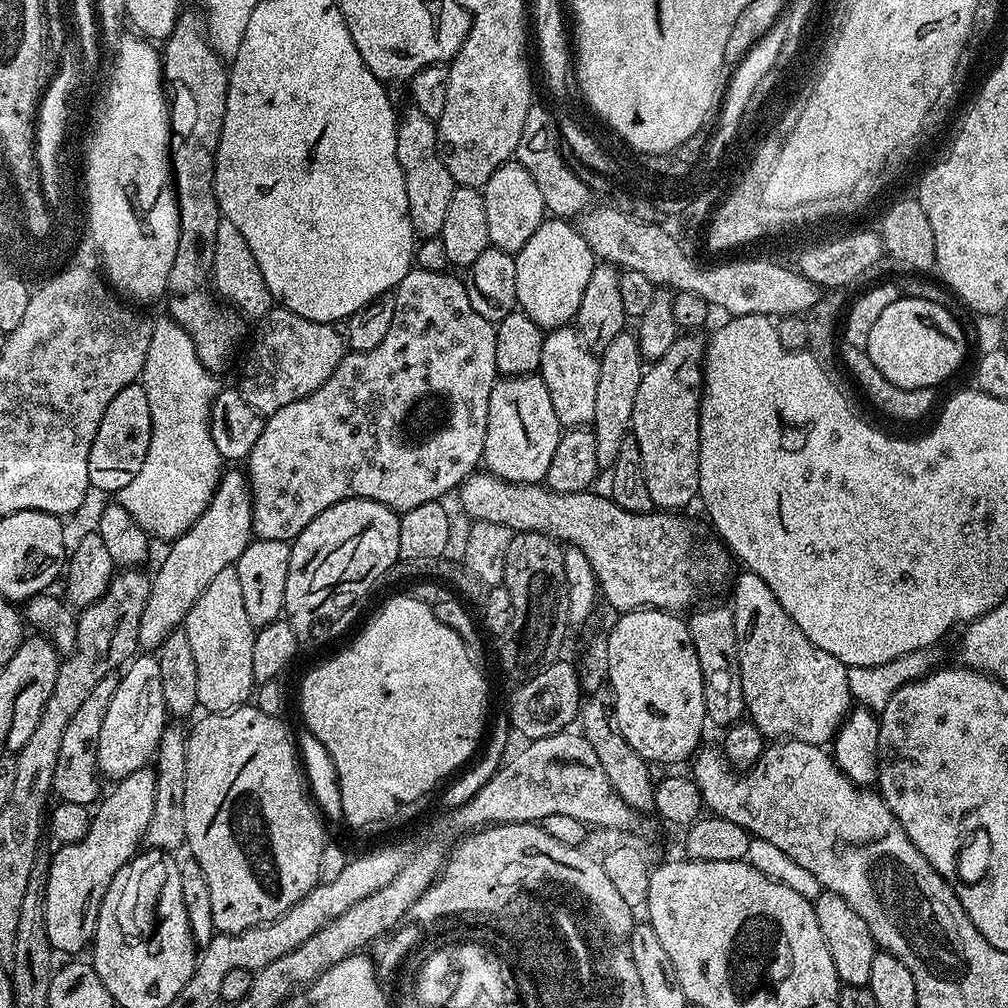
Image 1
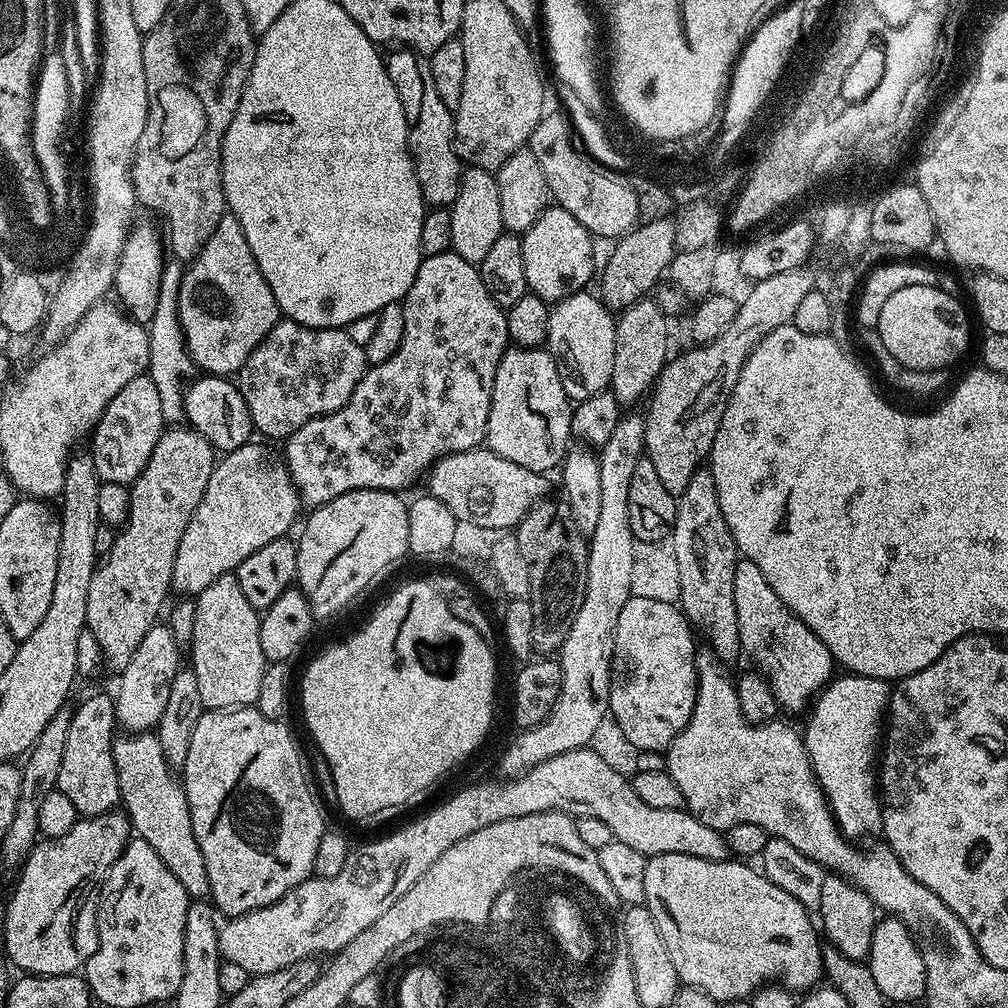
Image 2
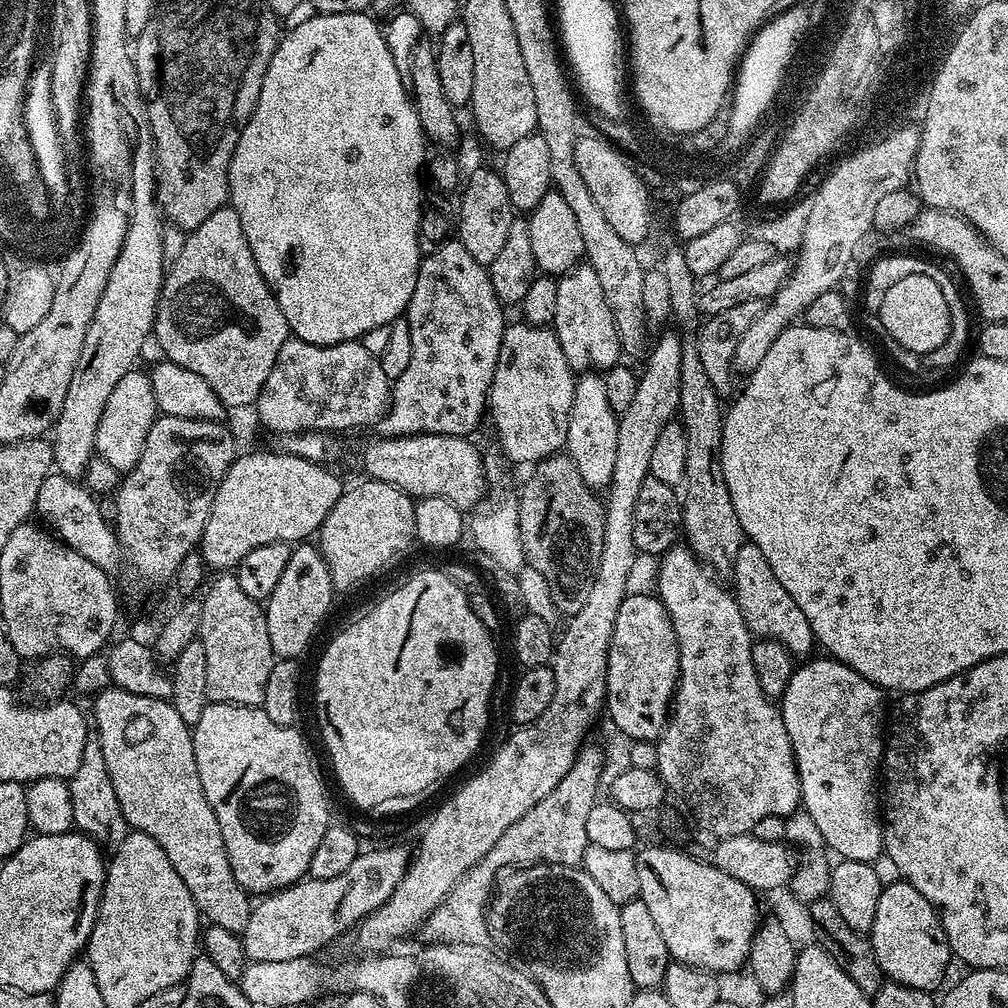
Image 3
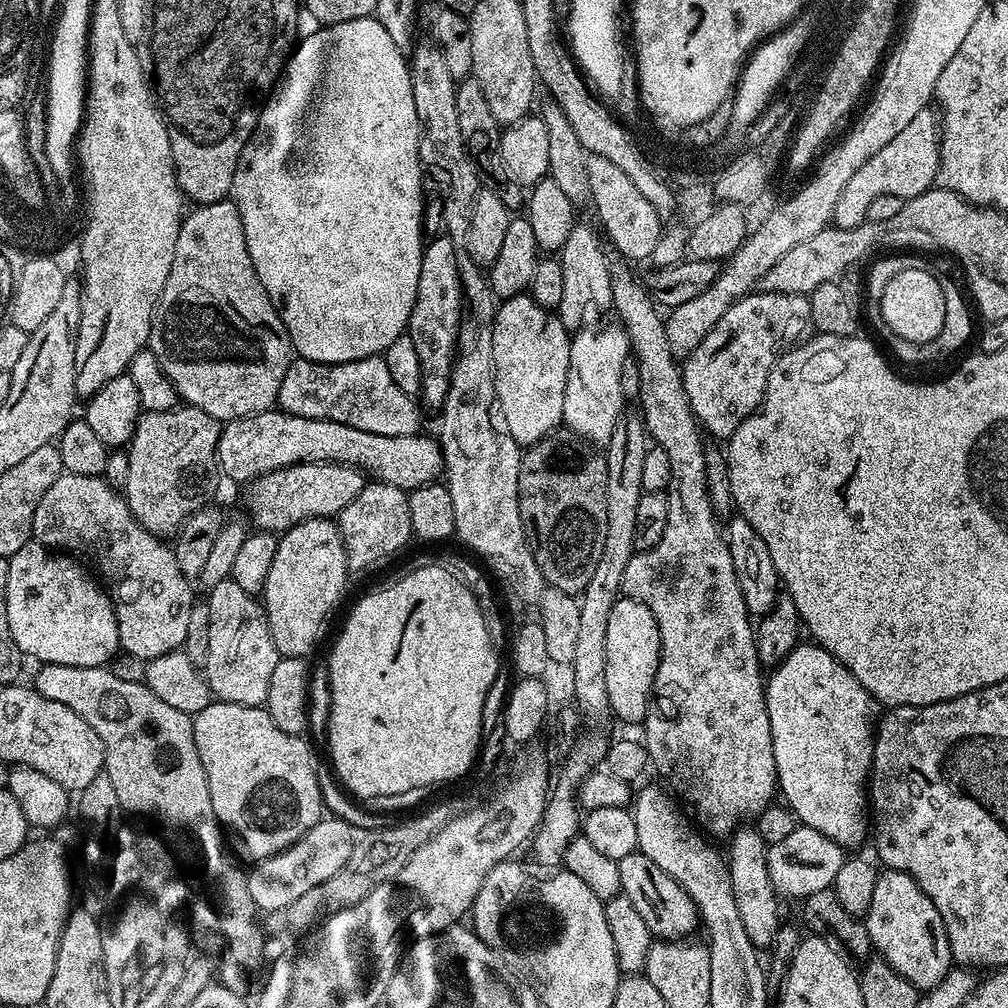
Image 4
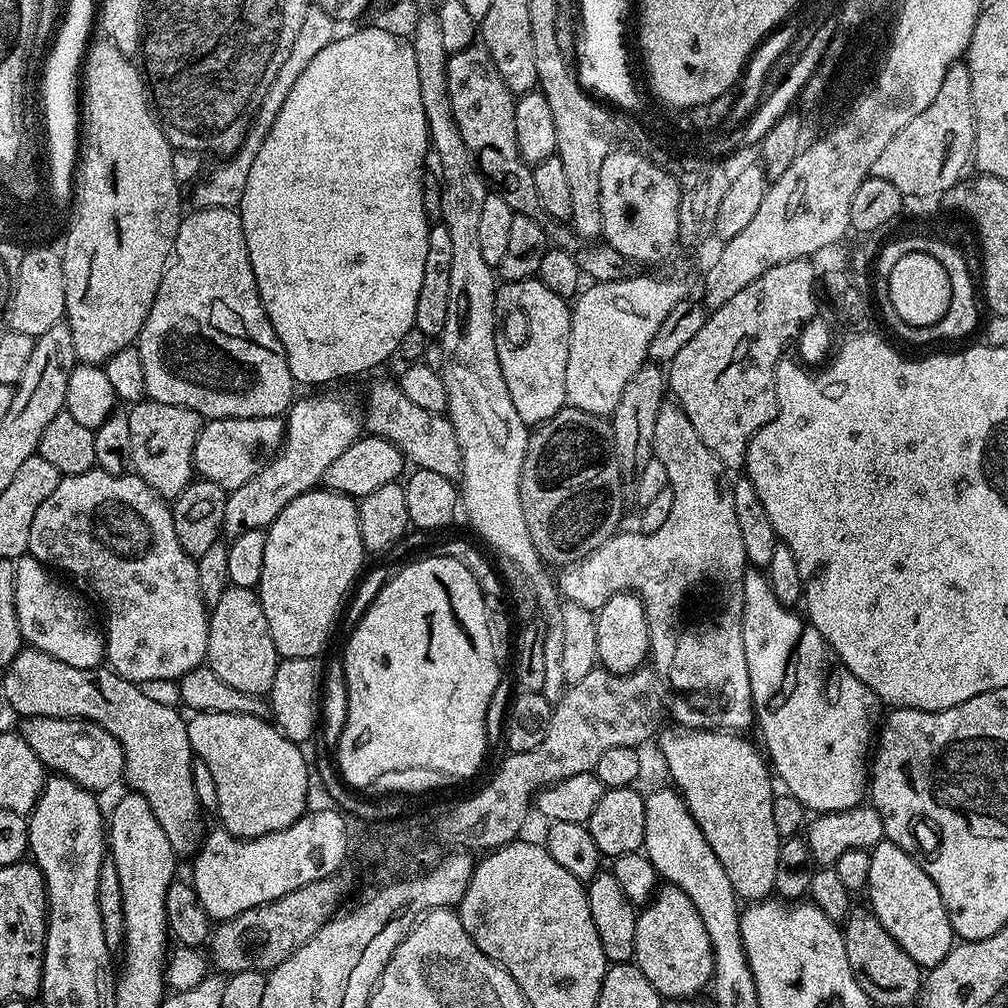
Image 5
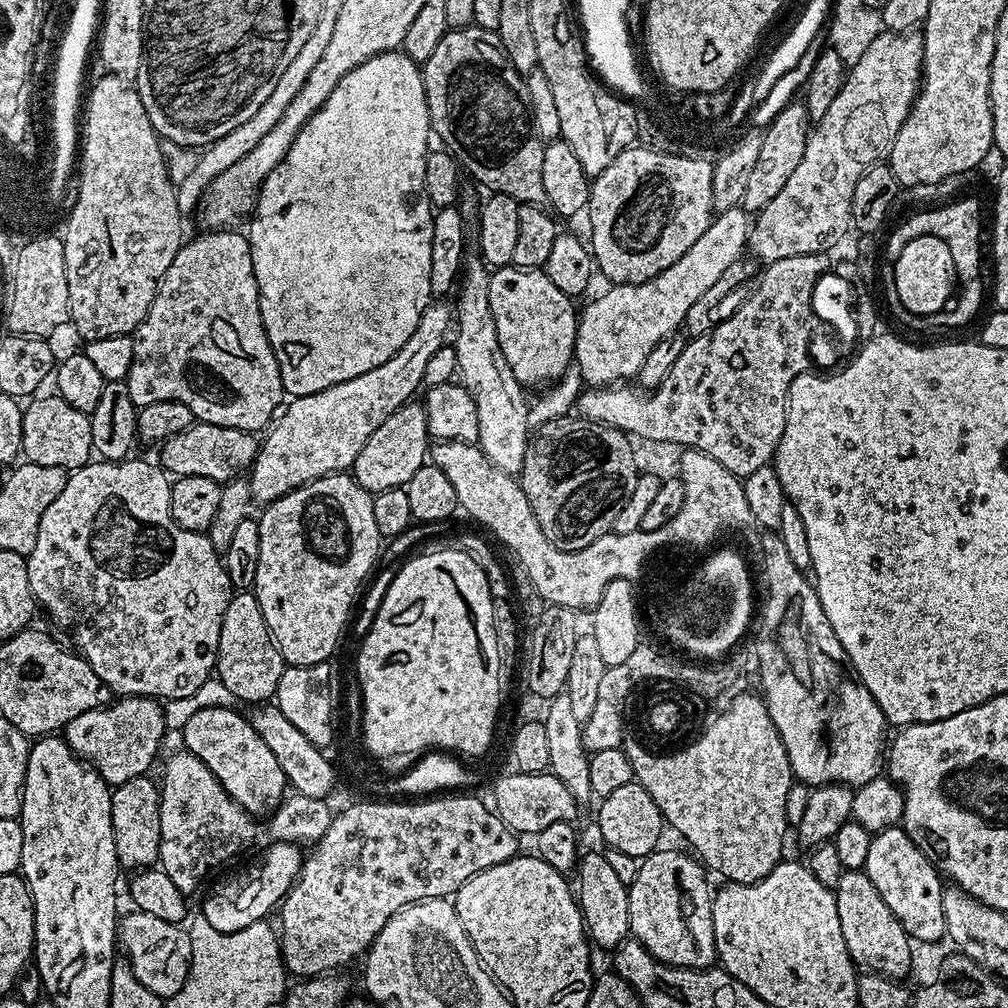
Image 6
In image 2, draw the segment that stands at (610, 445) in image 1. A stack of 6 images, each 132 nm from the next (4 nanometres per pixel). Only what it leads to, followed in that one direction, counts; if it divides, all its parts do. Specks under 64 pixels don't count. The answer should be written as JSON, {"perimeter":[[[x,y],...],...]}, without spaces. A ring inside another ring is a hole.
{"perimeter":[[[645,298],[623,309],[616,324],[614,365],[611,374],[610,391],[621,405],[628,406],[651,391],[659,374],[667,364],[669,317],[653,299]]]}

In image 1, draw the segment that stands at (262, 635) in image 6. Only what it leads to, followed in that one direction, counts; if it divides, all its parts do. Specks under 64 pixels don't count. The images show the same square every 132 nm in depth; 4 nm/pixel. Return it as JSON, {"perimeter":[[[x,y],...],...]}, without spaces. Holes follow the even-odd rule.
{"perimeter":[[[235,567],[221,570],[202,590],[198,602],[182,625],[186,638],[190,638],[190,650],[194,650],[194,666],[198,670],[198,705],[205,713],[230,712],[234,708],[247,705],[257,680],[254,678],[254,638],[257,629],[253,628],[250,618],[246,618],[246,605],[242,602],[242,585],[238,582]]]}

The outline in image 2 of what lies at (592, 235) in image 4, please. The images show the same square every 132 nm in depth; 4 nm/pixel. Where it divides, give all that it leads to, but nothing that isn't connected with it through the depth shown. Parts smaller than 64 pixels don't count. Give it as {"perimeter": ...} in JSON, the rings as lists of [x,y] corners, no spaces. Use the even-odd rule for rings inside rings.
{"perimeter":[[[585,290],[570,298],[555,301],[548,314],[547,351],[558,358],[560,377],[568,399],[579,402],[596,392],[603,392],[614,373],[617,317],[605,306],[599,295]]]}

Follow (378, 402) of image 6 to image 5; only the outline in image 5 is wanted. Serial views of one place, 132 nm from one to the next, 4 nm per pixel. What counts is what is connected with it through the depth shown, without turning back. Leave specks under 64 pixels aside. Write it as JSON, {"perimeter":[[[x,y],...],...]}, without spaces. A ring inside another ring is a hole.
{"perimeter":[[[332,396],[299,400],[286,413],[284,443],[276,457],[242,486],[231,489],[228,501],[224,503],[222,532],[225,537],[237,536],[248,528],[267,529],[291,500],[313,491],[323,481],[324,471],[332,465],[334,458],[338,458],[338,454],[361,435],[362,412],[354,405],[335,400]]]}

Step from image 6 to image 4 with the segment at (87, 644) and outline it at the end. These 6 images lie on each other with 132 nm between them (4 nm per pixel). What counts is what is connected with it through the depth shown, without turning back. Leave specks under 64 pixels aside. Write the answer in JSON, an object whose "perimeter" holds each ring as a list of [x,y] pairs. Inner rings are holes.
{"perimeter":[[[64,472],[54,482],[54,486],[50,486],[46,494],[42,494],[42,502],[38,502],[34,510],[32,536],[35,543],[44,544],[47,548],[67,550],[81,557],[89,556],[96,563],[95,571],[102,580],[104,575],[103,583],[116,584],[110,588],[110,595],[116,606],[120,647],[125,653],[128,651],[130,655],[137,656],[140,662],[147,662],[167,652],[183,649],[186,630],[190,630],[190,610],[194,603],[193,585],[184,577],[182,570],[178,570],[175,551],[169,545],[167,548],[164,545],[167,543],[161,537],[147,532],[137,522],[128,509],[128,501],[107,480]]]}

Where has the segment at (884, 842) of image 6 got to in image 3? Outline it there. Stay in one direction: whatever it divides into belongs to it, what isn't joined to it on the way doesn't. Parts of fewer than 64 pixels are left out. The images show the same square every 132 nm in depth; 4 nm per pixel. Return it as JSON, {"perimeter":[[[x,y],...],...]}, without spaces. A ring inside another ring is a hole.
{"perimeter":[[[896,878],[893,884],[885,883],[881,887],[870,939],[878,966],[882,966],[885,977],[923,992],[937,991],[936,987],[943,982],[948,972],[948,963],[954,960],[952,945],[948,943],[937,905],[931,904],[914,885],[903,878]]]}

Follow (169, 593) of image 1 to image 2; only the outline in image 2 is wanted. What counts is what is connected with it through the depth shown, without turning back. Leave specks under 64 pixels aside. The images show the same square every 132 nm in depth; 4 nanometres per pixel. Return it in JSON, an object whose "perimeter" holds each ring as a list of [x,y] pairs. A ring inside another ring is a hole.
{"perimeter":[[[257,442],[243,444],[238,450],[223,453],[216,461],[216,469],[206,482],[206,494],[202,494],[202,502],[194,510],[190,522],[186,526],[186,534],[182,534],[182,542],[178,542],[178,554],[174,558],[173,589],[188,598],[199,596],[214,578],[235,573],[236,567],[254,550],[262,550],[266,542],[274,542],[279,536],[291,533],[292,523],[302,509],[299,492],[288,473],[288,465],[279,455],[276,456],[268,448]]]}

